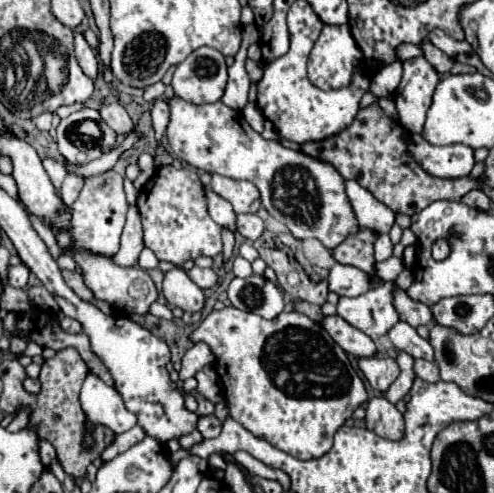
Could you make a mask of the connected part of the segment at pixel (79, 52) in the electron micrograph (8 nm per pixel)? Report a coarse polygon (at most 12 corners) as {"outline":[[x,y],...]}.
{"outline":[[75,33],[75,57],[83,73],[99,75],[95,51],[81,33]]}

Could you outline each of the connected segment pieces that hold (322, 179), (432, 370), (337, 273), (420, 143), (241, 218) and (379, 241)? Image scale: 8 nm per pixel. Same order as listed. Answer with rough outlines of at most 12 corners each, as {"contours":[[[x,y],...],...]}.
{"contours":[[[171,97],[195,169],[251,181],[297,239],[359,231],[335,167],[263,139],[221,101]],[[417,359],[413,371],[417,377],[437,383],[439,369],[435,363]],[[337,263],[329,291],[357,297],[373,279],[357,267]],[[407,135],[407,151],[441,179],[467,177],[475,165],[467,145],[437,147]],[[249,213],[237,215],[237,231],[255,241],[263,235],[263,221]],[[377,233],[375,259],[385,261],[393,253],[389,235]]]}

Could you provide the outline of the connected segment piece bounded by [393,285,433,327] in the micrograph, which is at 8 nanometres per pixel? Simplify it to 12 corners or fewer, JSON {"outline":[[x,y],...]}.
{"outline":[[393,287],[393,303],[401,321],[411,327],[431,325],[431,309]]}

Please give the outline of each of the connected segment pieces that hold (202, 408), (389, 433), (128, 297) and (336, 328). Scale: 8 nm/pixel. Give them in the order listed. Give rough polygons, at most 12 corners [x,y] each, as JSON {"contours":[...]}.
{"contours":[[[191,391],[197,399],[199,409],[197,415],[211,415],[215,411],[215,405],[209,399],[203,399],[199,391]],[[385,397],[367,403],[369,431],[399,441],[403,415]],[[75,251],[93,295],[143,315],[157,301],[143,269]],[[339,315],[321,325],[355,357],[377,353],[373,339]]]}

